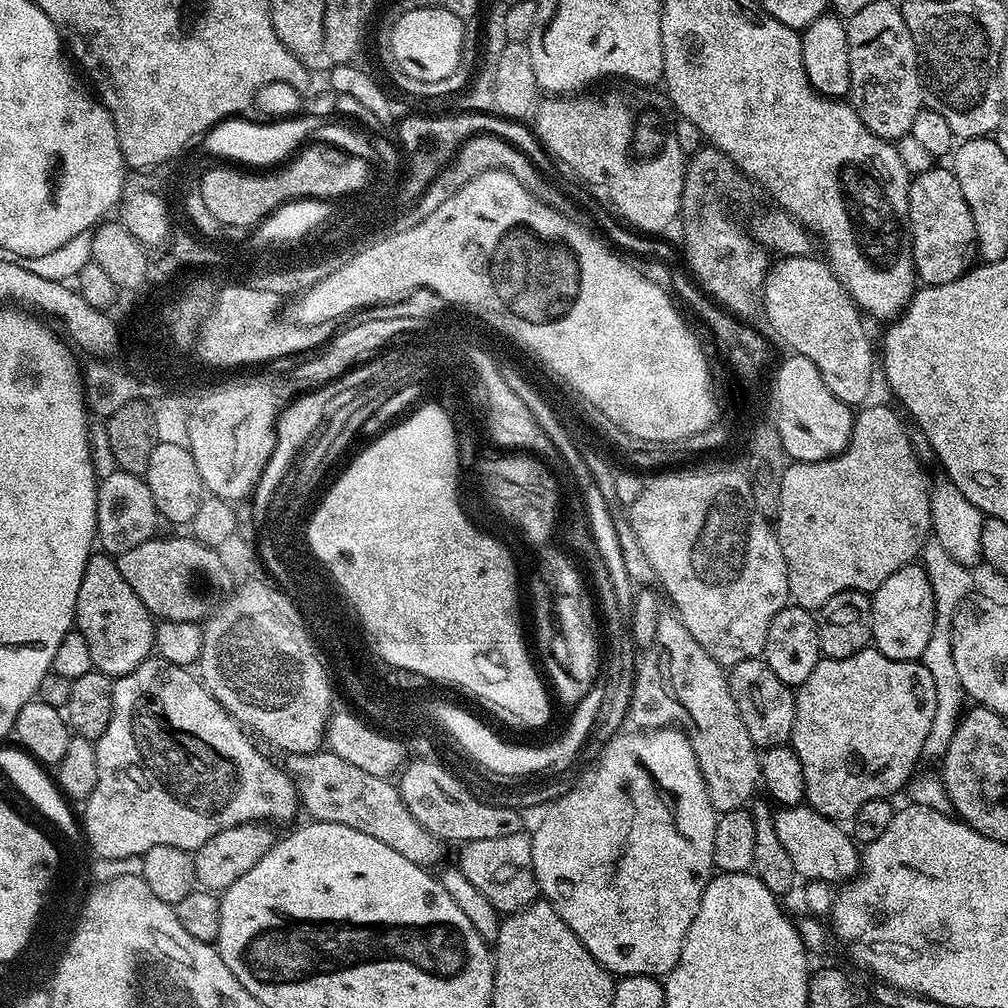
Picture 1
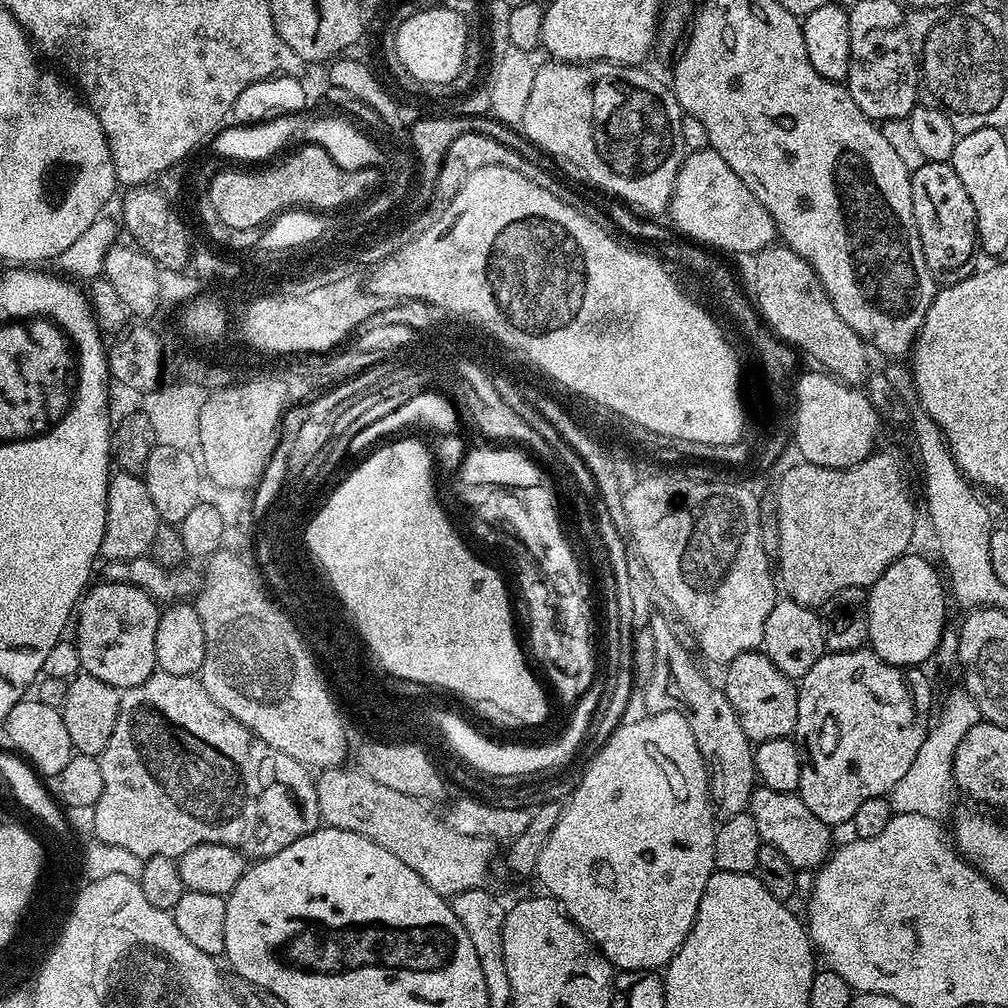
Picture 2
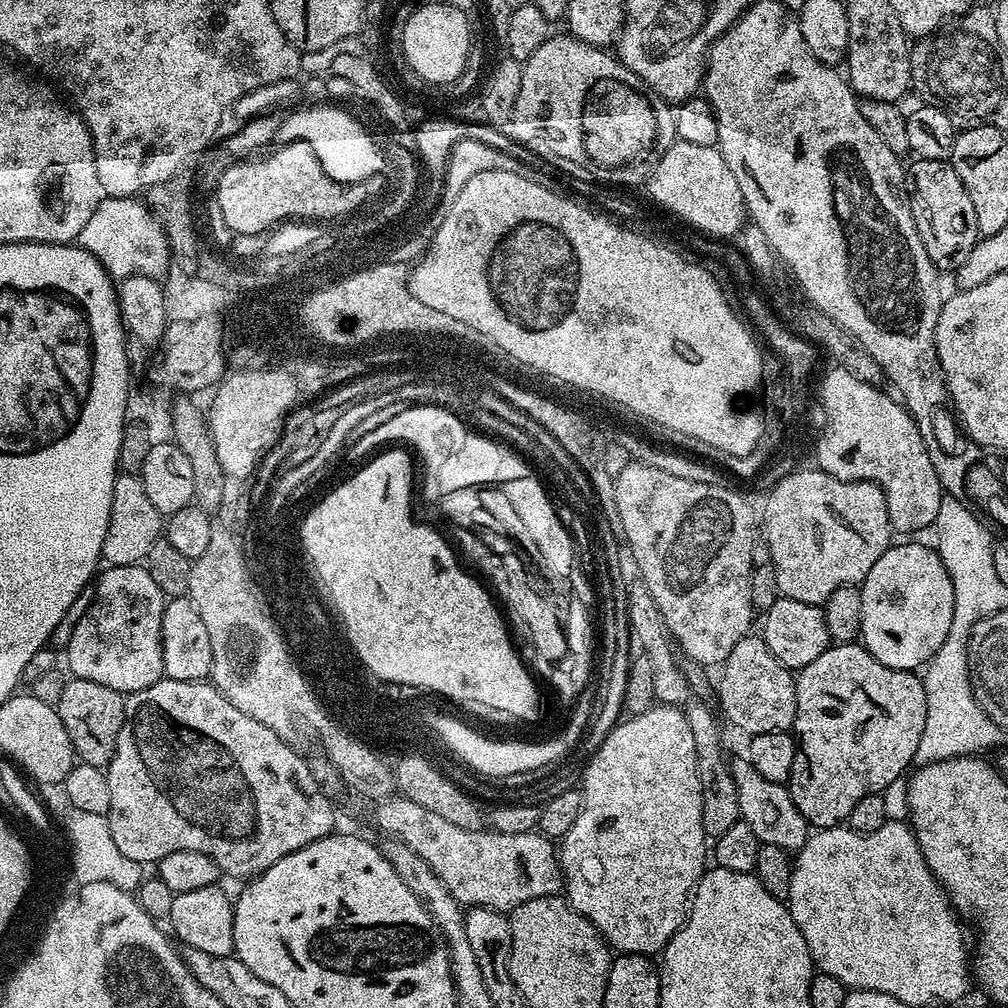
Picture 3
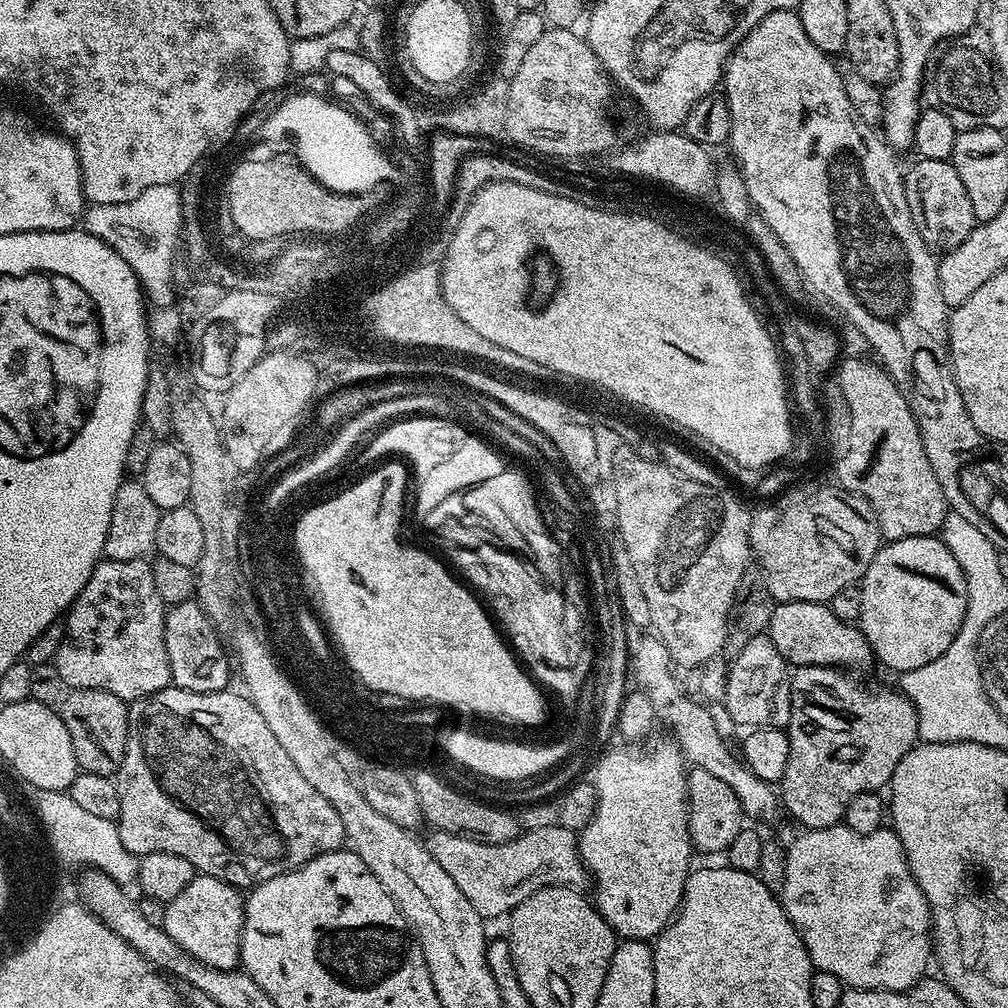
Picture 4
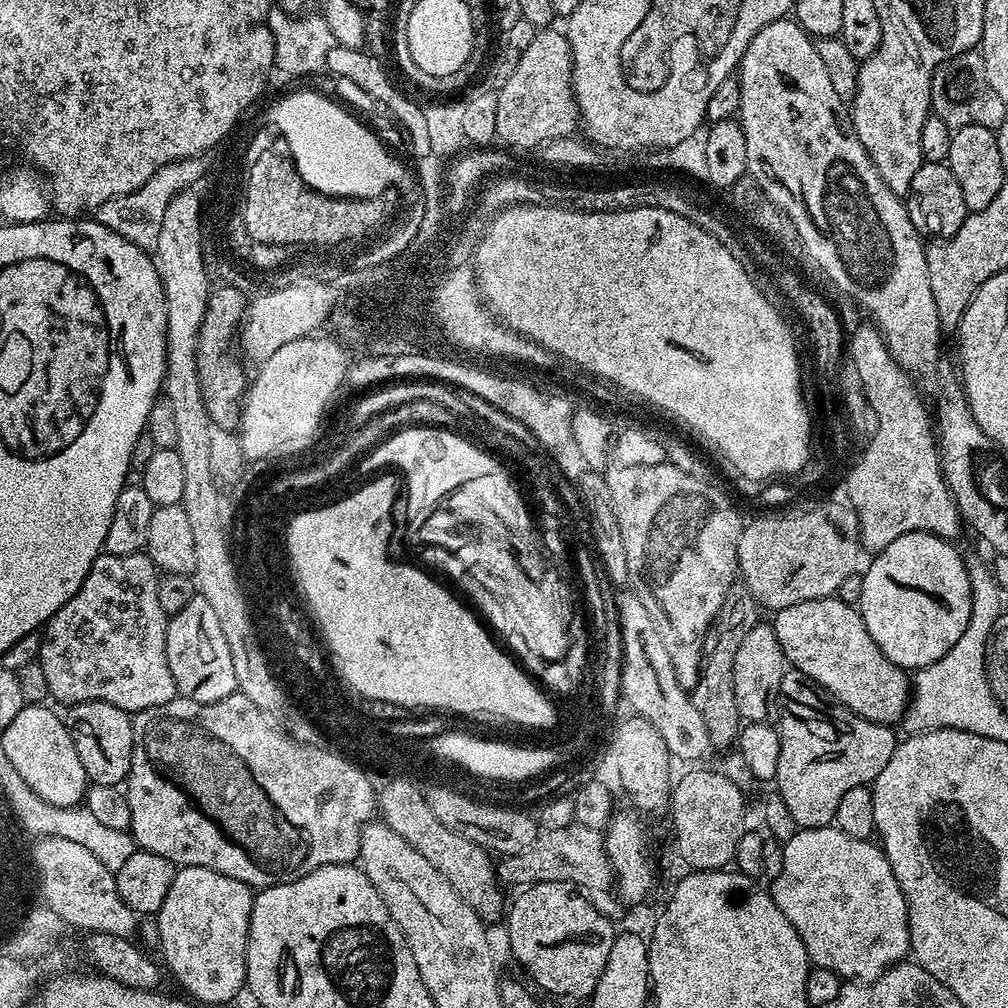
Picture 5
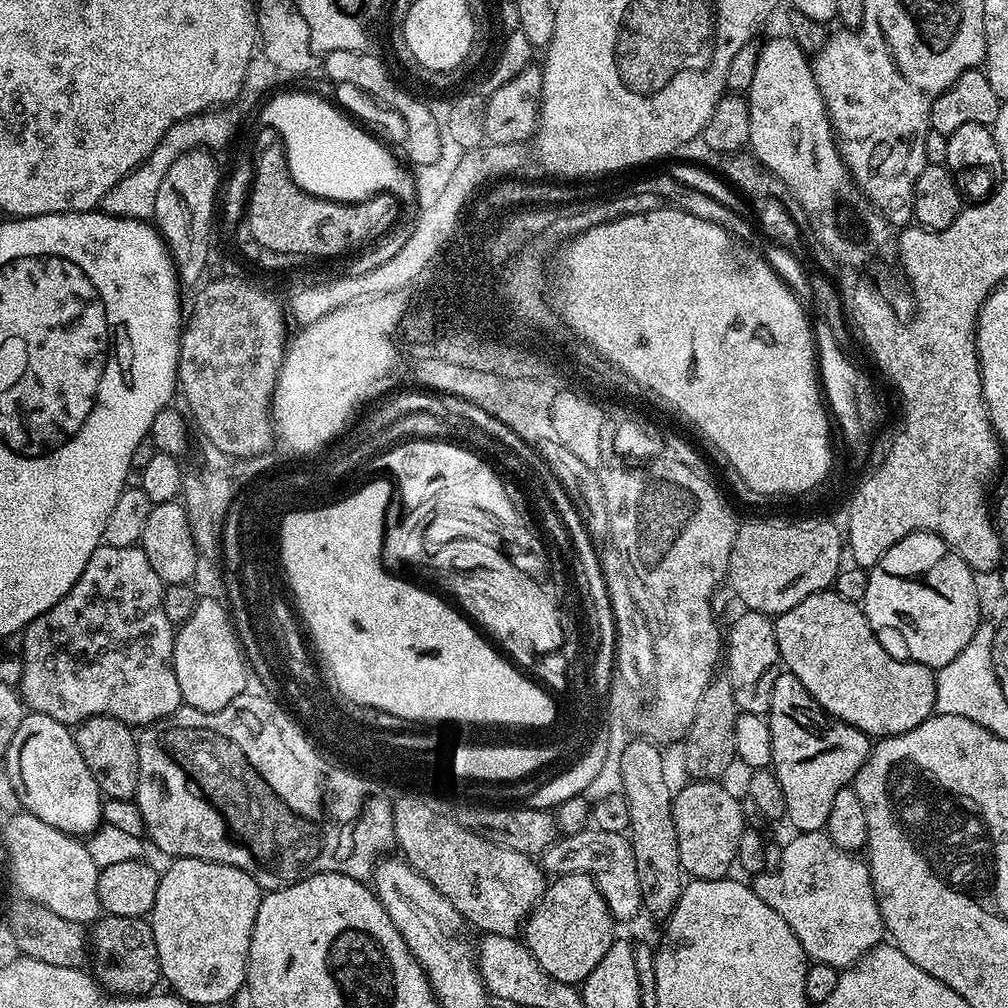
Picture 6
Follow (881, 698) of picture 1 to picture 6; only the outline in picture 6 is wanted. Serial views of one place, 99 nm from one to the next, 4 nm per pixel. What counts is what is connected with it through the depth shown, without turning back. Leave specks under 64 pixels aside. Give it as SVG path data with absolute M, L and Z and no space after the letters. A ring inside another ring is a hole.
M787 670L781 671L778 682L774 682L774 694L770 694L770 706L766 713L772 739L772 762L770 768L776 773L785 794L786 820L796 827L797 833L818 832L827 825L830 805L834 794L849 787L855 781L858 770L868 760L874 747L873 741L862 730L836 719L818 706L818 702Z

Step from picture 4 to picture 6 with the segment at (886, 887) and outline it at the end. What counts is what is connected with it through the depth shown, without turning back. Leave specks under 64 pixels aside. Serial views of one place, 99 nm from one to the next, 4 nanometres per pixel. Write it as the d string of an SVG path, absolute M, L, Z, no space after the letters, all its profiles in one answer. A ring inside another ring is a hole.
M827 831L802 832L793 837L785 846L784 852L779 853L780 864L777 868L753 875L750 887L754 894L758 894L758 898L762 898L762 902L766 902L766 906L770 906L770 910L774 910L786 921L786 926L790 926L790 930L794 930L809 961L829 964L838 970L851 968L886 936L884 919L876 901L872 875L867 863L859 855L834 846Z

